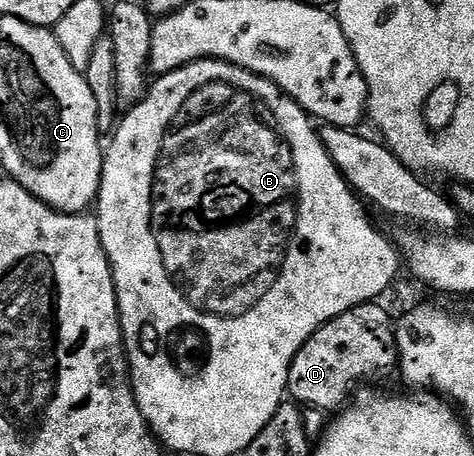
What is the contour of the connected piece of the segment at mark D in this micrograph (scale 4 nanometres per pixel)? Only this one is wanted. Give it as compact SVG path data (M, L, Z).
M382 303L357 305L344 311L336 319L324 323L324 327L315 331L308 343L304 343L300 351L296 351L296 359L292 359L292 367L288 371L287 394L302 407L311 405L314 409L341 410L355 396L359 388L357 385L362 380L378 381L381 377L388 376L393 369L395 372L399 368L398 345L394 341L395 328L395 322L392 317L390 321L390 313Z

